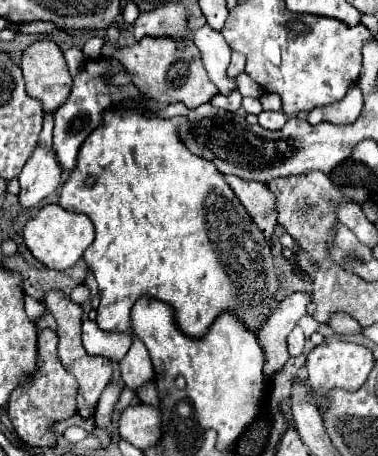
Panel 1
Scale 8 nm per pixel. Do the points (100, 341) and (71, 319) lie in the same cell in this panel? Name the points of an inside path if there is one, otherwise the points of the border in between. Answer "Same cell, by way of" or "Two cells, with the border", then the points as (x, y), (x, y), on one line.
Two cells, with the border (84, 321), (82, 323), (82, 343), (87, 354), (102, 356), (112, 361)

